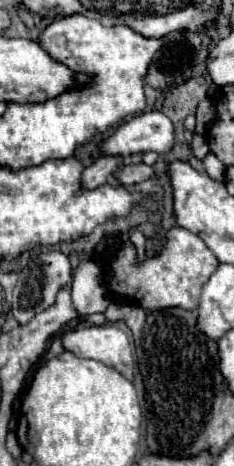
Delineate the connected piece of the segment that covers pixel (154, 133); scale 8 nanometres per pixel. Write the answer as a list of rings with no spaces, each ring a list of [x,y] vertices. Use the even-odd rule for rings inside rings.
[[[140,113],[130,121],[122,123],[100,147],[98,155],[116,153],[128,157],[132,153],[154,151],[158,155],[168,153],[174,147],[174,125],[172,121],[160,113]]]

